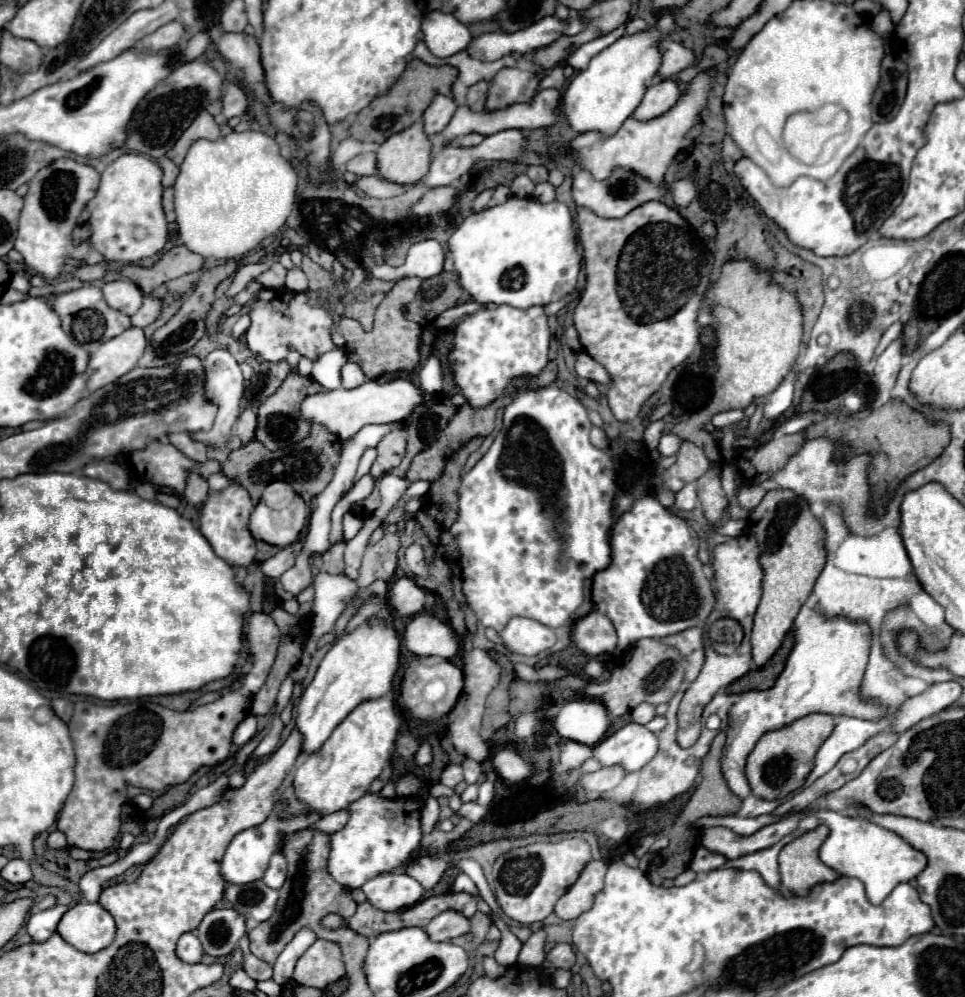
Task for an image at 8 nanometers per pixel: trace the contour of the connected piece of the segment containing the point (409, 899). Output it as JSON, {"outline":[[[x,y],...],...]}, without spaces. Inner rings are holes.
{"outline":[[[406,872],[378,874],[366,882],[364,890],[368,902],[384,912],[396,912],[414,906],[424,894],[424,888]]]}

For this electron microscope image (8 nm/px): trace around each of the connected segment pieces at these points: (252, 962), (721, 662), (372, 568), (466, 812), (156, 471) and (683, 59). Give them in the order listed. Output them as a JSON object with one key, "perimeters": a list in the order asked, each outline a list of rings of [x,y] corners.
{"perimeters":[[[[244,934],[242,940],[240,940],[240,948],[242,948],[242,952],[244,952],[244,972],[246,972],[250,978],[254,978],[254,980],[268,980],[268,978],[272,978],[272,966],[266,964],[266,962],[262,962],[262,960],[258,960],[258,958],[250,952],[248,944],[250,944],[248,934]]],[[[748,636],[744,638],[740,648],[732,656],[722,656],[722,654],[714,652],[710,648],[710,644],[706,644],[706,640],[704,640],[704,656],[706,656],[704,666],[702,666],[698,678],[684,692],[684,698],[682,698],[680,708],[678,708],[678,732],[676,732],[676,740],[678,740],[678,744],[682,748],[690,748],[698,740],[698,736],[700,736],[700,716],[702,716],[704,706],[712,700],[712,696],[720,688],[726,688],[728,684],[732,684],[734,680],[742,678],[750,670],[750,642],[748,642]]],[[[400,532],[386,534],[378,544],[366,548],[360,576],[356,578],[358,592],[368,588],[374,580],[390,580],[394,576],[398,548],[400,548]]],[[[466,802],[466,804],[460,806],[458,814],[462,818],[468,818],[470,822],[480,822],[484,818],[484,814],[486,814],[486,808],[480,806],[480,804],[476,804],[476,802]]],[[[154,440],[146,446],[146,450],[138,450],[130,456],[134,472],[152,484],[168,486],[180,496],[186,490],[186,478],[190,472],[202,472],[202,478],[210,474],[222,472],[222,464],[218,460],[196,462],[184,456],[178,448],[174,448],[168,440]]],[[[662,38],[658,42],[658,46],[660,46],[660,52],[662,52],[662,64],[656,72],[658,80],[674,78],[680,70],[694,64],[694,54],[688,48],[684,48],[682,44],[678,44],[674,40],[668,40],[668,38],[666,40]]]]}

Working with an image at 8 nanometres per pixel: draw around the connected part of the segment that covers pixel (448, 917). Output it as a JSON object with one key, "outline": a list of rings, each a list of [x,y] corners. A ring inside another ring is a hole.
{"outline":[[[446,910],[438,914],[424,930],[428,932],[430,940],[444,942],[444,940],[452,940],[454,936],[466,934],[466,930],[470,930],[470,920],[454,910]]]}

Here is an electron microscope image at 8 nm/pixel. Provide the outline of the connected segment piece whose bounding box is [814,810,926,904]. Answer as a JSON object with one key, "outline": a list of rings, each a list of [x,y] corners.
{"outline":[[[822,810],[814,814],[820,822],[826,822],[830,828],[828,838],[818,850],[820,860],[836,870],[840,876],[858,878],[866,886],[866,896],[872,904],[882,904],[882,900],[894,890],[900,882],[910,882],[926,868],[926,856],[906,844],[898,834],[874,824],[868,819],[842,816],[838,812]]]}

